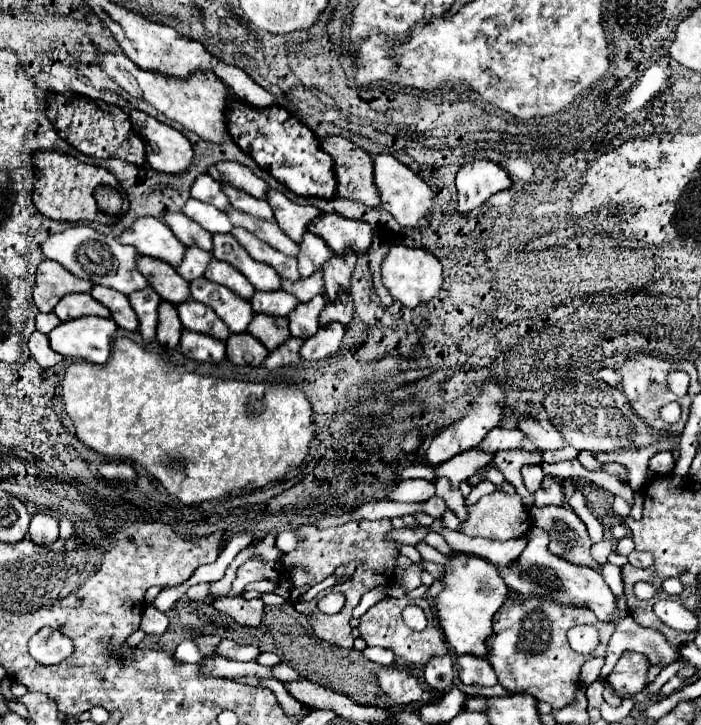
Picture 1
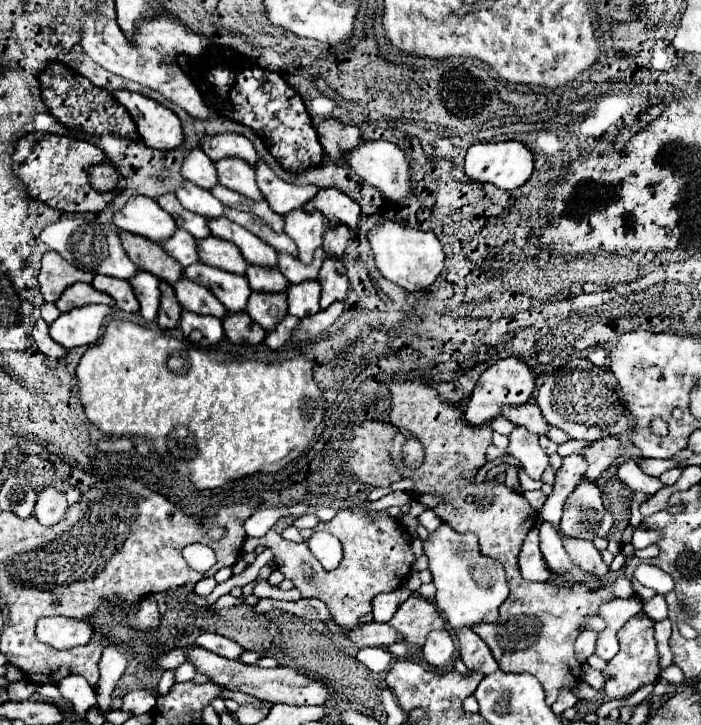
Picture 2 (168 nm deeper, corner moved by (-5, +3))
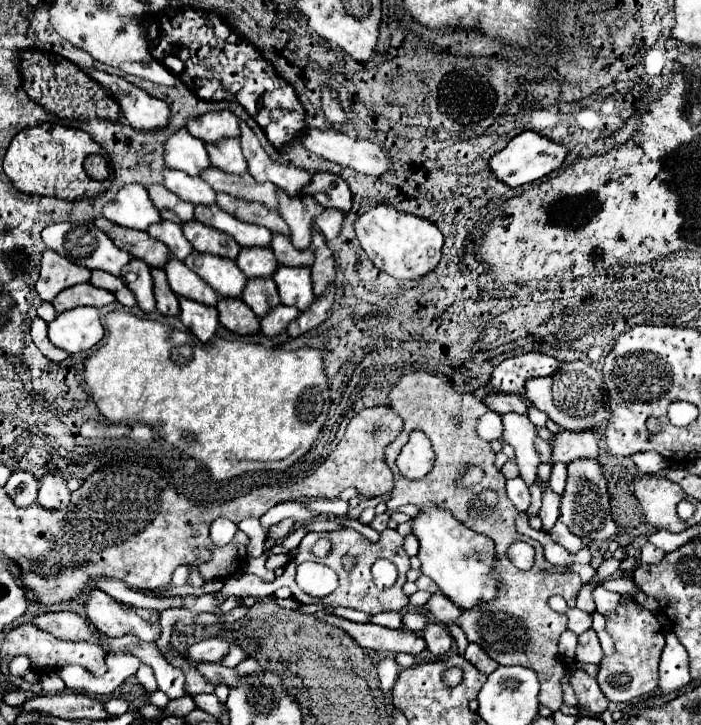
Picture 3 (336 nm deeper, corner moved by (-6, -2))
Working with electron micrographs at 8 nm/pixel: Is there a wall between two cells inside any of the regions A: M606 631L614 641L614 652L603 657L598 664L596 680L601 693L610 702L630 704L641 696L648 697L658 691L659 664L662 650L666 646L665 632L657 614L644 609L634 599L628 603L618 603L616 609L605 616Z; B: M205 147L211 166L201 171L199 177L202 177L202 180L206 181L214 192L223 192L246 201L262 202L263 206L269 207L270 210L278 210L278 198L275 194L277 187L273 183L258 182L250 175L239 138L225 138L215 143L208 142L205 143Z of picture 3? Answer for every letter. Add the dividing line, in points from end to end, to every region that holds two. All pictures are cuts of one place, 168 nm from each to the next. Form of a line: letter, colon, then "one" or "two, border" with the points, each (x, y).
A: one
B: two, border (211, 166), (216, 166), (227, 173), (243, 174), (247, 172)

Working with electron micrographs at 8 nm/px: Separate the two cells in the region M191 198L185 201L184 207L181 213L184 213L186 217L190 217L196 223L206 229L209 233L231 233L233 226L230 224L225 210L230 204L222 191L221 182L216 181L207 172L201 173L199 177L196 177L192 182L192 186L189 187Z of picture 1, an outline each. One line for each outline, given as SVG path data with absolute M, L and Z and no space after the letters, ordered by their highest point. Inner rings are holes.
M207 172L201 173L189 187L190 196L198 201L210 203L222 211L227 210L230 200L222 191L221 182L216 181Z
M190 198L185 201L181 213L199 223L203 229L211 234L232 232L233 226L230 224L225 211L210 203Z

